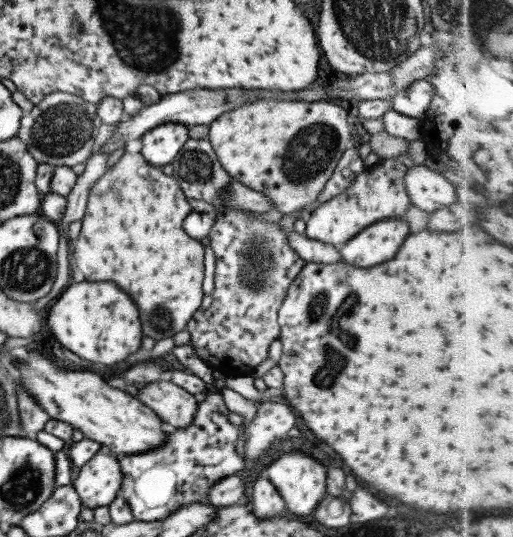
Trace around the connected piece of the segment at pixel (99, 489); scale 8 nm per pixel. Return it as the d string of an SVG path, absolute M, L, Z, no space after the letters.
M97 452L80 467L77 478L70 483L82 507L95 509L109 506L118 495L121 472L116 457Z

